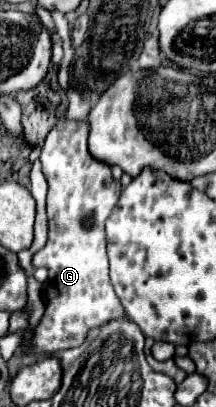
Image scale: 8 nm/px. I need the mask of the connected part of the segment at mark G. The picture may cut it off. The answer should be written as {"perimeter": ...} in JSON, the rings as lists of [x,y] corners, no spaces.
{"perimeter":[[[61,118],[47,134],[41,152],[43,172],[49,182],[49,240],[45,248],[33,256],[31,264],[33,268],[49,268],[49,280],[45,284],[47,308],[33,336],[35,350],[45,354],[79,346],[91,328],[125,316],[125,310],[109,284],[109,262],[105,252],[105,220],[119,200],[121,186],[113,178],[111,168],[105,162],[93,160],[89,154],[87,132],[89,126],[85,120]]]}

